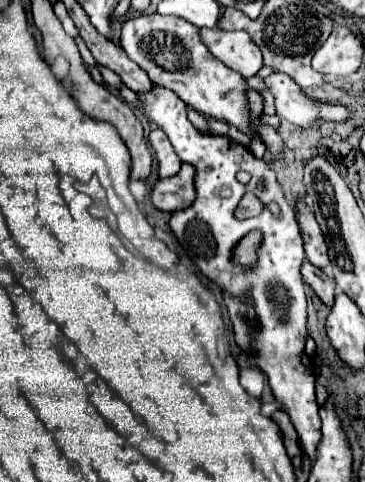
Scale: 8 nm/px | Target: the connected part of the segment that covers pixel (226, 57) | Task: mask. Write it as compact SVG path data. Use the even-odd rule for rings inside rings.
M198 28L204 46L228 68L244 78L254 76L262 68L262 54L246 32L228 32L220 28Z

